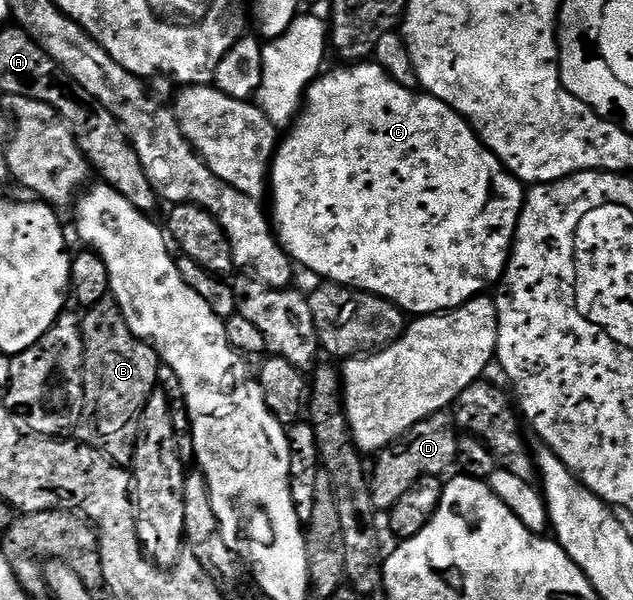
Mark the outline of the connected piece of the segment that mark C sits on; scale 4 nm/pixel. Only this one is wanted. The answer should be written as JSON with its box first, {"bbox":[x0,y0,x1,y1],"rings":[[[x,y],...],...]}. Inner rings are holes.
{"bbox":[270,60,526,316],"rings":[[[365,60],[355,64],[341,65],[341,70],[329,69],[308,87],[300,113],[291,123],[288,135],[279,139],[276,154],[272,157],[270,175],[270,221],[280,245],[297,267],[313,270],[320,280],[337,282],[340,286],[351,286],[382,296],[396,303],[405,315],[423,316],[442,314],[466,304],[472,298],[481,297],[492,285],[499,283],[508,266],[508,255],[516,240],[516,229],[526,197],[525,187],[504,167],[491,152],[480,143],[480,137],[473,132],[467,118],[451,110],[442,100],[432,94],[425,94],[402,88],[375,61]]]}

